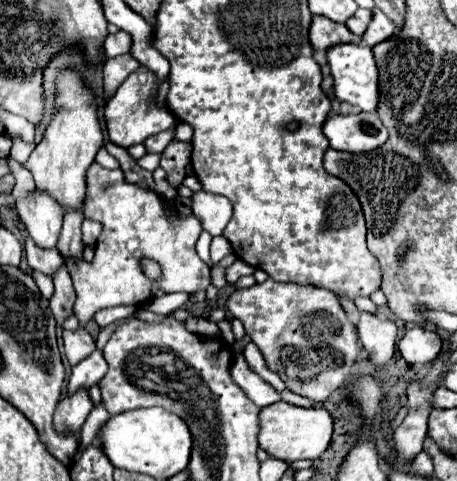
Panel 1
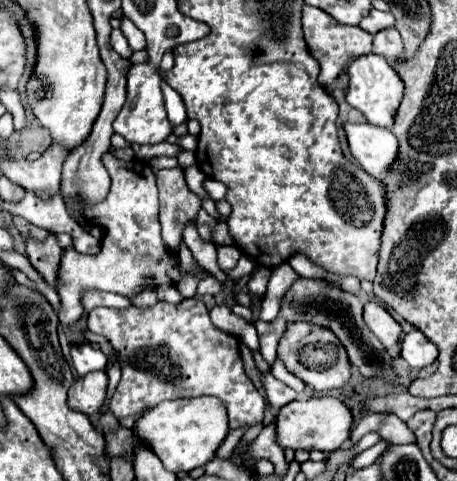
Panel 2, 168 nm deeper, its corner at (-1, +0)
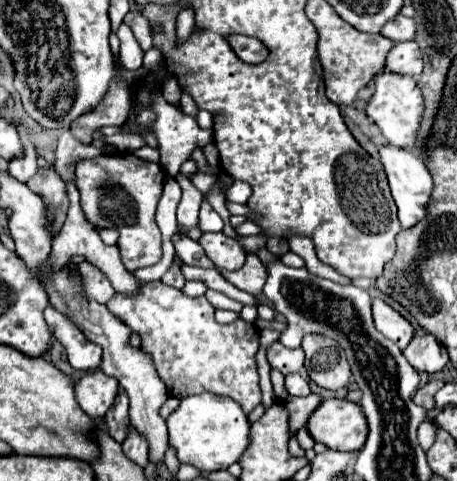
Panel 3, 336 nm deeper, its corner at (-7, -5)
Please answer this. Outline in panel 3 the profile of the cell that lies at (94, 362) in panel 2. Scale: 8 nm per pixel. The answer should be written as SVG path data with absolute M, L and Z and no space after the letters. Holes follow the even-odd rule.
M45 309L45 321L53 329L55 339L65 347L69 363L73 369L91 371L97 369L101 363L101 349L93 341L87 341L87 337L73 325L67 317L57 313L55 309Z

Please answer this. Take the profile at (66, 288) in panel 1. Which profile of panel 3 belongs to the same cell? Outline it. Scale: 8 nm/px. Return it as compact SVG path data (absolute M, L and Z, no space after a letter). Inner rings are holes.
M47 165L47 167L39 169L35 173L35 177L31 177L31 181L27 181L27 187L45 201L49 215L53 217L53 229L55 231L61 229L65 215L67 215L69 201L67 201L67 193L65 193L65 183L59 177L59 173L55 171L55 167Z

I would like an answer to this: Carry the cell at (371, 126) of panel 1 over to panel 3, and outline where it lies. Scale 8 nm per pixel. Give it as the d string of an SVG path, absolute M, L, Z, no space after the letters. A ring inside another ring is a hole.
M383 145L379 147L379 159L387 171L389 187L393 193L393 199L399 207L399 221L403 229L409 229L417 225L425 215L427 215L427 205L431 199L431 189L433 189L433 179L431 173L427 171L425 163L421 161L421 155L411 149L399 149L393 145Z

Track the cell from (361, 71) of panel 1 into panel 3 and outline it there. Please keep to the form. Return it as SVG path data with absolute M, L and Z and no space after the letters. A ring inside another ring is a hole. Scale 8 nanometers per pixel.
M379 73L375 77L375 95L367 105L367 115L377 123L377 127L381 129L381 133L385 135L385 139L395 145L395 147L403 147L403 149L411 149L415 147L417 141L417 131L423 119L423 95L421 89L417 87L413 77L403 77L397 73Z

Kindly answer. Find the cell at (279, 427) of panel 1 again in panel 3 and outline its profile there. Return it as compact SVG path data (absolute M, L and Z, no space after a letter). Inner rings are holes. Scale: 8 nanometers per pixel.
M347 399L323 401L317 407L317 411L311 415L307 429L317 443L325 443L329 449L335 449L335 451L359 451L367 439L367 419L363 417L363 409L359 403L353 403Z

